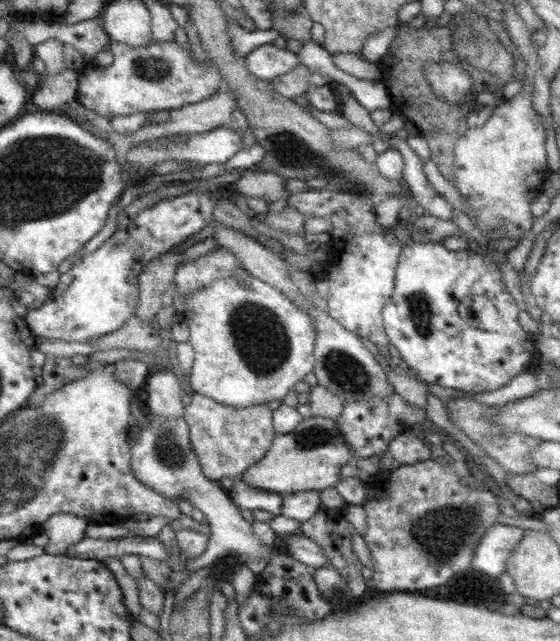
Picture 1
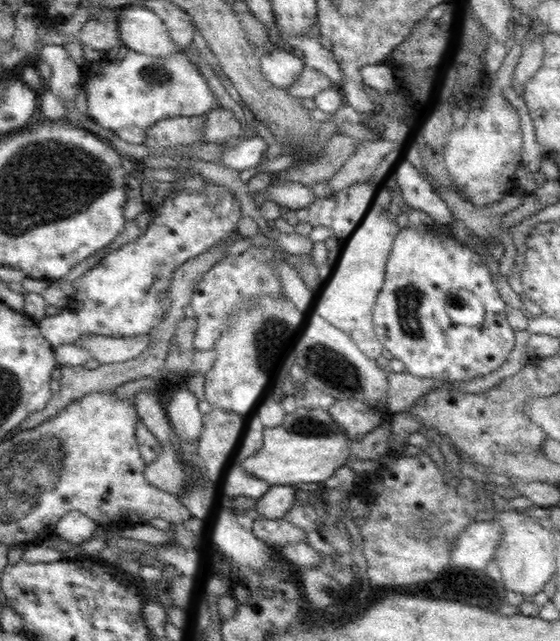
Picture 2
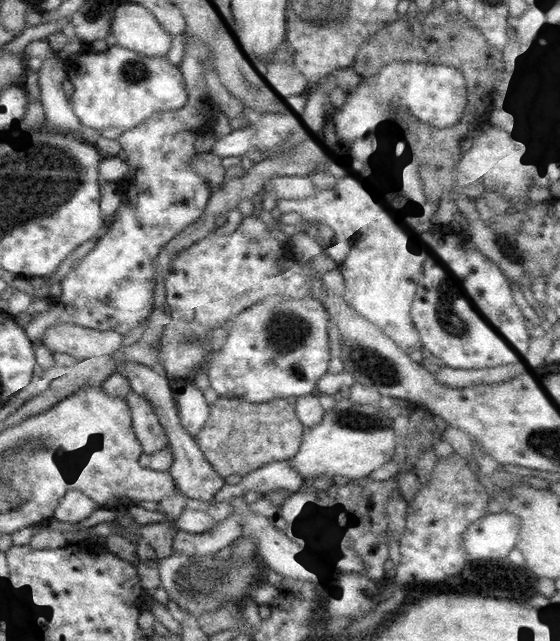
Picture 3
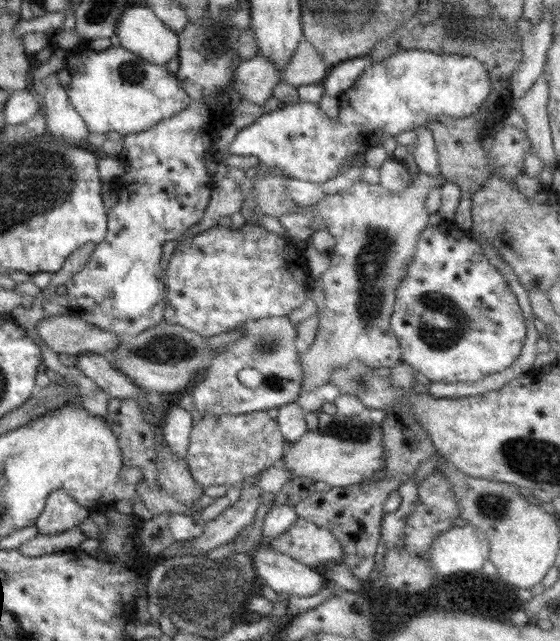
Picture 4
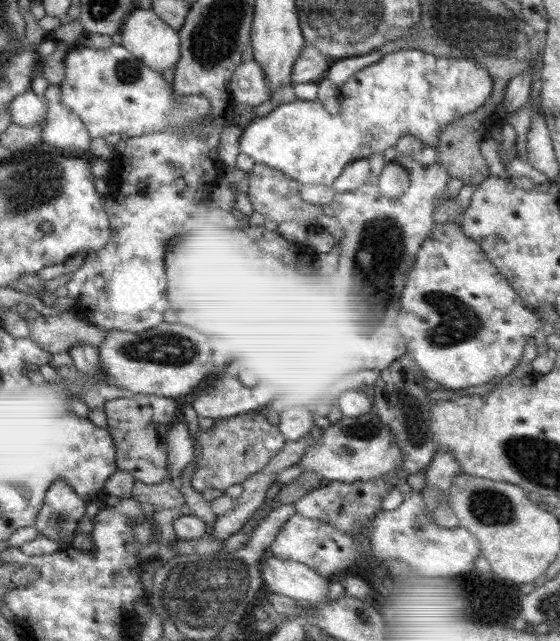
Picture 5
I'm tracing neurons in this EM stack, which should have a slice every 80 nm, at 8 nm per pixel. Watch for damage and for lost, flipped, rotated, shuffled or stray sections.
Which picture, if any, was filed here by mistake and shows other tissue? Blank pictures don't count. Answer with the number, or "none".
none

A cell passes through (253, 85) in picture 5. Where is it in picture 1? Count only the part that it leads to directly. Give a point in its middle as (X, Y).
(268, 62)

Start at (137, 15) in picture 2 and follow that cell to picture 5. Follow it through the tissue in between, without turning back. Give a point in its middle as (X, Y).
(144, 34)

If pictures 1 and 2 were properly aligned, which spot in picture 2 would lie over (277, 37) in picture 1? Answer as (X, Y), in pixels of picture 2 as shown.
(290, 43)

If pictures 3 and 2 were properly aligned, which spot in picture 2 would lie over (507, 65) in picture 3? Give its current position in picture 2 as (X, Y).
(503, 45)

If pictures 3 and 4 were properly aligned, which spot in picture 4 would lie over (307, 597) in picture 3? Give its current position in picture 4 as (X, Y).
(293, 605)

